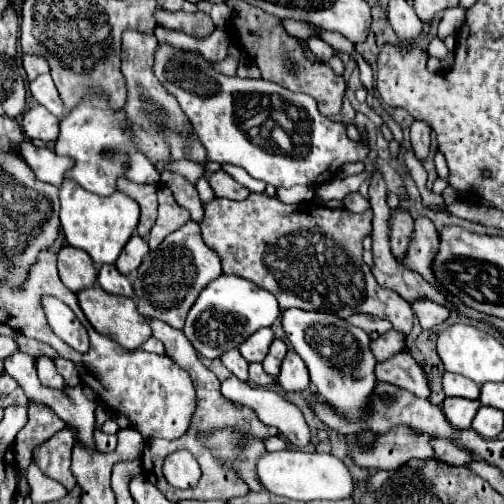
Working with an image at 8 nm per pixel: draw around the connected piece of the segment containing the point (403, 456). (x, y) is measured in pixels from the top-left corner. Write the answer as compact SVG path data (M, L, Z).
M397 427L387 435L377 435L373 449L359 447L351 435L347 441L351 457L365 469L397 471L411 459L433 459L433 449L429 445L431 437L417 435L409 431L409 427Z

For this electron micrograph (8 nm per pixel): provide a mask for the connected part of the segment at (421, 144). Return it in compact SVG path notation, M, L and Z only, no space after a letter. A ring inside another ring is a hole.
M415 119L413 125L411 125L411 143L413 143L417 159L427 157L427 153L429 153L429 135L431 135L429 123Z

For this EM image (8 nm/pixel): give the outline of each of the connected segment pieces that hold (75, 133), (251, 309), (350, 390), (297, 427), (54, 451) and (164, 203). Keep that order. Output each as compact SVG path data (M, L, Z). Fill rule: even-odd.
M95 95L93 99L85 99L81 107L75 107L63 121L59 139L55 145L57 155L69 155L75 161L75 167L67 171L67 177L77 181L81 187L85 187L91 193L97 195L111 195L115 191L115 181L119 175L127 175L127 179L133 179L137 183L159 183L159 171L153 167L153 163L141 155L131 139L129 133L131 125L125 121L121 113L113 113L107 107L105 97ZM115 159L115 165L113 165ZM129 163L129 169L123 169L123 165Z
M221 275L201 291L199 299L195 301L195 305L187 315L183 333L187 335L187 339L201 357L217 359L225 351L239 347L257 329L271 327L277 317L279 317L277 299L273 299L269 291L259 289L255 283L249 283L247 279L235 275Z
M289 309L283 313L283 329L287 339L291 341L293 349L305 361L311 383L317 389L317 395L333 407L333 411L349 421L349 423L363 423L371 417L371 397L377 385L375 379L375 365L377 359L369 347L369 335L349 325L345 319L329 313L309 313L301 309Z
M229 377L229 379L225 379L225 381L221 383L221 393L223 393L229 401L233 401L233 403L237 403L237 405L251 407L265 425L277 427L279 433L281 433L285 439L289 439L293 445L305 447L305 445L311 441L311 433L309 433L309 427L307 427L307 423L305 423L305 419L303 419L303 413L301 413L293 403L289 403L287 399L283 399L279 393L275 393L273 389L267 389L267 387L251 387L249 383L239 381L237 377Z
M71 429L57 431L49 441L45 441L35 451L35 461L45 475L59 481L65 489L75 487L75 479L71 475L71 449L75 445L75 437Z
M167 185L159 187L159 217L149 233L149 249L157 249L173 229L179 229L189 221L189 211L175 201L175 195Z

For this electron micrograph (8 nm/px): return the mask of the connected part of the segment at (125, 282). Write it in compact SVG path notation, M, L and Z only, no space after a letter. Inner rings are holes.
M101 265L97 283L99 283L107 293L125 295L125 297L131 297L131 295L133 295L133 287L131 287L129 279L127 279L125 275L121 275L115 265Z

